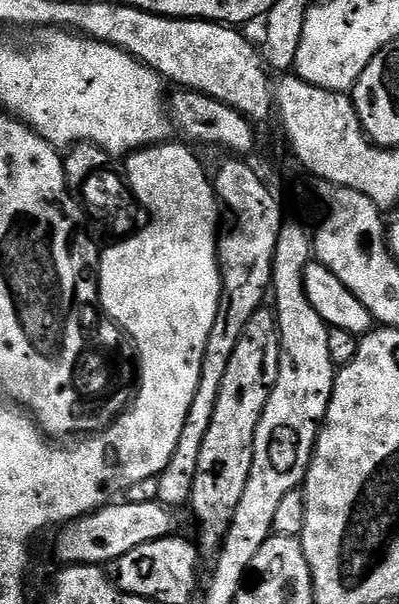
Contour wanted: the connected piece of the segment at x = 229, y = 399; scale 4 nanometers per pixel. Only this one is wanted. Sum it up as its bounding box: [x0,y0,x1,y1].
[188,308,280,551]

